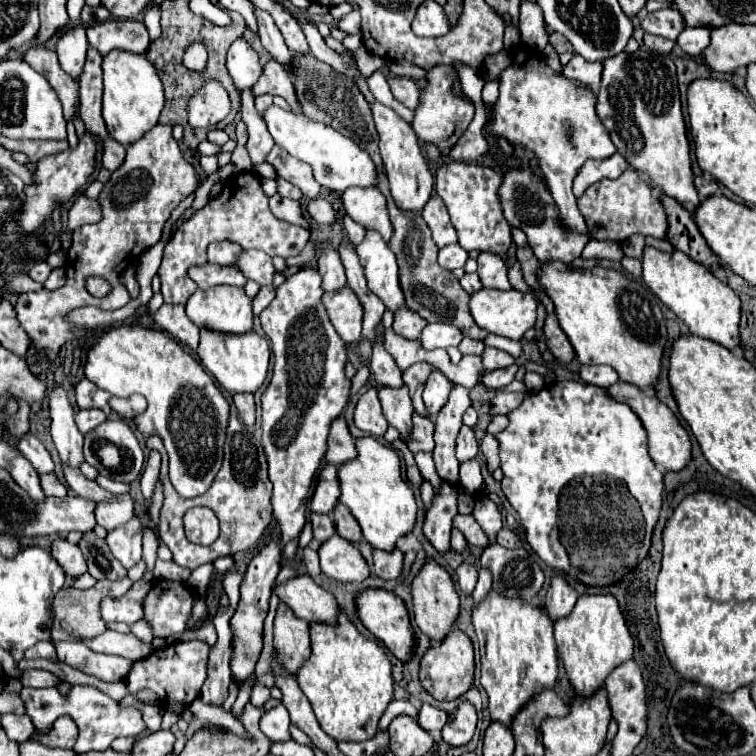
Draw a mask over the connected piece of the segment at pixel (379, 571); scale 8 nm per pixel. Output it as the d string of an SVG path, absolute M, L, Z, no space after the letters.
M394 549L392 553L386 551L374 551L374 575L384 581L396 581L402 573L402 561L404 555L400 549Z

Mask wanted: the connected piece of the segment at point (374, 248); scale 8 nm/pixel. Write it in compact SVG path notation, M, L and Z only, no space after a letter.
M366 231L362 243L356 245L356 253L366 269L370 291L378 295L388 309L398 311L404 305L404 295L398 283L396 257L388 243L380 237L380 233Z

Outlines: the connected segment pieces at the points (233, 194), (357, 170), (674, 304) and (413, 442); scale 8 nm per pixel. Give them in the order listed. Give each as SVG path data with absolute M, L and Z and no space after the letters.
M236 173L224 181L222 193L216 201L208 203L204 209L196 211L188 221L182 221L174 233L170 243L164 249L164 259L160 265L162 279L162 295L164 303L186 303L188 297L196 291L196 283L190 281L188 267L206 263L206 247L212 241L234 241L244 249L260 249L270 257L290 257L300 255L304 245L308 243L308 231L300 225L290 225L272 215L268 207L268 197L264 195L260 181L254 173Z
M270 105L262 119L266 121L266 127L270 135L274 137L274 143L288 151L292 157L306 161L312 167L314 179L328 189L340 191L348 187L374 187L376 185L376 169L368 153L364 153L350 137L344 137L342 133L334 131L330 125L312 121L310 117L294 111L280 109L276 105Z
M646 245L642 253L642 279L660 297L660 301L688 325L690 333L716 341L728 349L740 343L740 299L726 283L714 277L708 267L698 265L682 251L664 253Z
M414 413L412 419L414 419L414 425L412 425L410 441L406 441L408 449L412 453L432 451L434 449L434 423L428 417L422 417L418 413Z

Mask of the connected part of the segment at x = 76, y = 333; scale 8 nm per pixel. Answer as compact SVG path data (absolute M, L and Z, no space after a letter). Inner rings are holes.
M158 123L154 129L144 133L134 145L128 147L126 161L118 171L112 173L110 181L104 185L98 201L102 205L102 221L94 225L82 225L74 231L74 241L66 259L66 285L56 291L36 291L22 293L16 303L18 321L30 335L38 359L30 365L34 377L42 377L52 361L56 359L60 347L68 339L78 339L86 331L74 329L66 321L66 313L76 307L96 305L100 309L120 309L130 301L126 287L120 281L120 273L138 261L138 257L156 245L162 237L162 229L170 219L170 213L180 205L182 199L194 195L200 187L196 169L182 157L178 141L172 137L172 125ZM98 275L112 283L112 293L108 297L92 297L86 291L86 277Z

